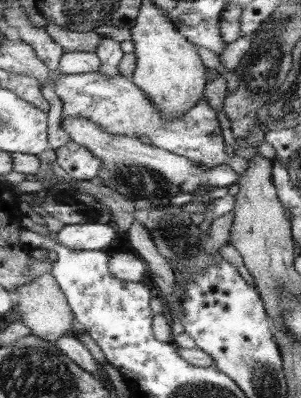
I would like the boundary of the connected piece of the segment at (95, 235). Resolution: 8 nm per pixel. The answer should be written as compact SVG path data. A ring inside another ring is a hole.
M112 223L68 224L57 232L58 241L73 250L107 250L118 235Z

